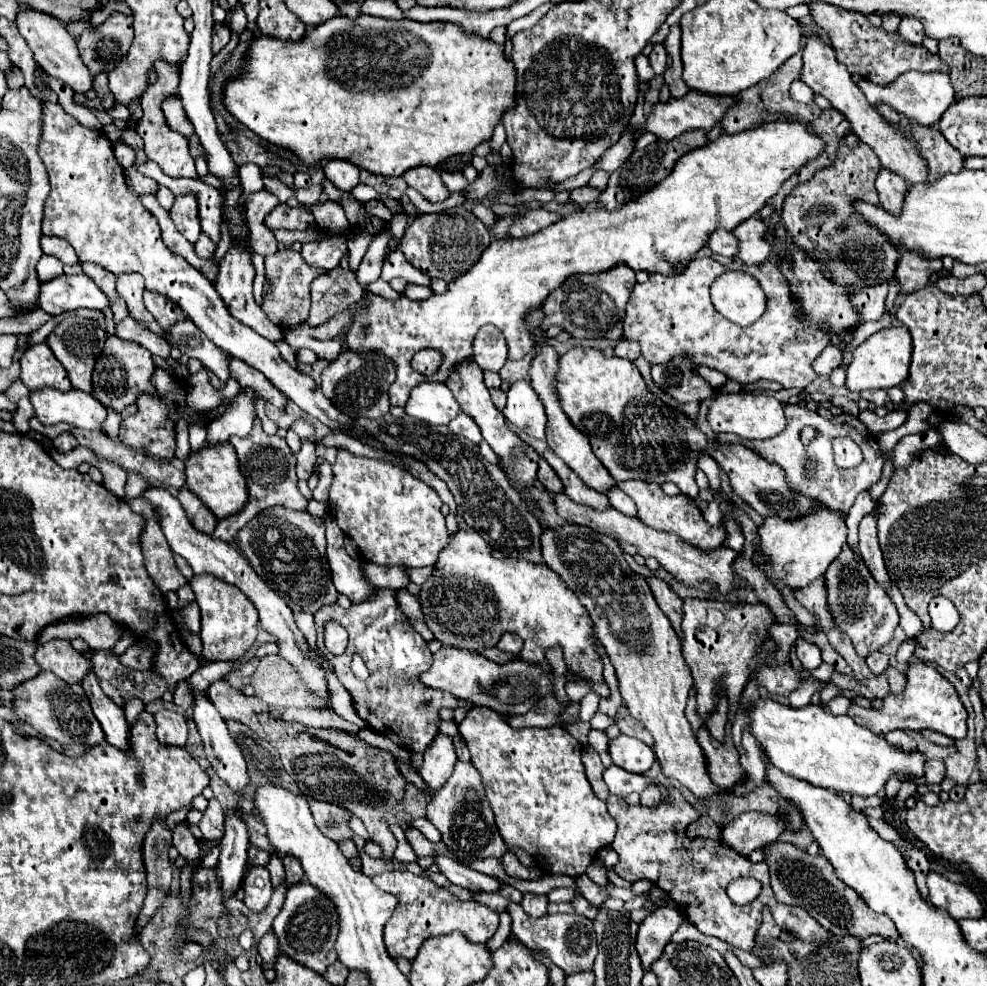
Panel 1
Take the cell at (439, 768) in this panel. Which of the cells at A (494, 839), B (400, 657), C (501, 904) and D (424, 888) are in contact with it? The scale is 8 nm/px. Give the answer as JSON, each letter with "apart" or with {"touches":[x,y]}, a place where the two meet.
{"A":{"touches":[448,777]},"B":{"touches":[431,742]},"C":"apart","D":"apart"}

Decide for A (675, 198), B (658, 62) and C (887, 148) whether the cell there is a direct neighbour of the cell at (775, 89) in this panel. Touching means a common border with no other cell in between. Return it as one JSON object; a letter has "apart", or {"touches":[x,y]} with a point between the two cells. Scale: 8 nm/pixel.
{"A":{"touches":[741,130]},"B":"apart","C":{"touches":[802,61]}}

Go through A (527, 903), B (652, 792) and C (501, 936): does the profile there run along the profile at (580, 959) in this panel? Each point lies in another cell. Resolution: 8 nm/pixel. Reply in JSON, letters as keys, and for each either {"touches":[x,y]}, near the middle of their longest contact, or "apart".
{"A":{"touches":[529,914]},"B":"apart","C":{"touches":[510,920]}}

